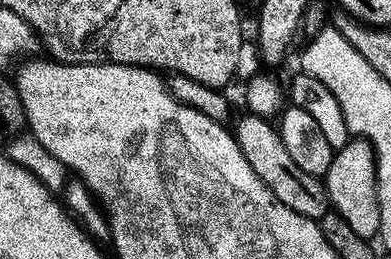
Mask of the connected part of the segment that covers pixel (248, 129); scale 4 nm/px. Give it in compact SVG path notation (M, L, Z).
M250 112L244 115L239 123L238 121L234 123L233 133L239 142L245 160L249 160L249 168L253 168L253 172L261 176L261 180L270 188L273 196L277 196L277 200L285 204L285 208L293 208L293 212L306 218L316 220L324 218L329 212L324 179L317 175L310 175L290 159L278 129L266 117L259 117Z

